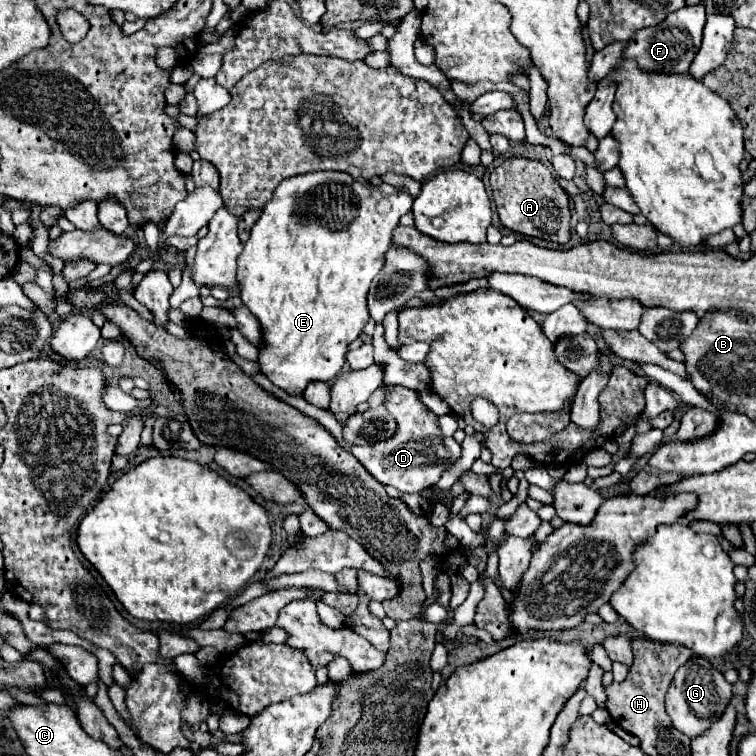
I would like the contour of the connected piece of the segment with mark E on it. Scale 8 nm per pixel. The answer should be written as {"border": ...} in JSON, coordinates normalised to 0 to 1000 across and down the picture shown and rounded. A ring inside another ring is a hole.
{"border":[[[430,225],[430,228],[409,228],[409,230],[398,230],[390,235],[380,235],[374,238],[366,251],[361,254],[361,262],[351,270],[345,288],[337,294],[337,299],[332,302],[332,312],[324,320],[321,333],[313,341],[316,349],[316,373],[319,373],[319,397],[321,402],[343,421],[345,431],[348,431],[348,460],[343,463],[343,487],[345,492],[369,513],[374,513],[382,521],[401,521],[403,511],[411,503],[427,503],[435,505],[440,500],[448,497],[451,487],[456,484],[456,468],[459,468],[459,455],[467,452],[475,439],[483,434],[485,423],[488,423],[488,410],[485,410],[485,386],[488,386],[488,376],[491,370],[501,362],[501,357],[509,349],[509,333],[517,323],[517,312],[522,299],[528,296],[528,288],[533,283],[538,283],[544,278],[546,262],[533,257],[533,254],[522,254],[509,259],[499,246],[488,243],[480,235],[467,235],[459,228],[443,228],[443,225]]]}

